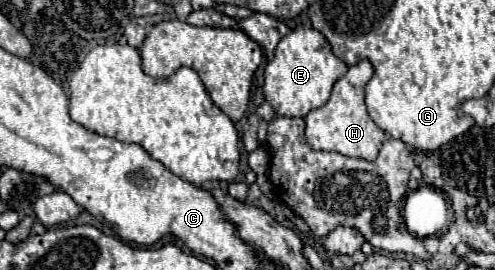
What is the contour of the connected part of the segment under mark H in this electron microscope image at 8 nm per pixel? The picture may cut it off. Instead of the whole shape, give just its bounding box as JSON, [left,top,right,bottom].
[305,59,387,161]

